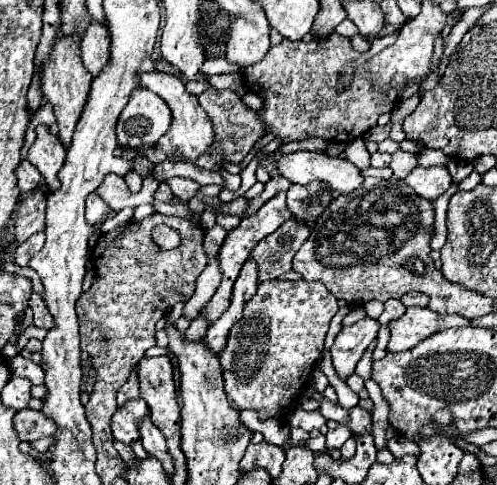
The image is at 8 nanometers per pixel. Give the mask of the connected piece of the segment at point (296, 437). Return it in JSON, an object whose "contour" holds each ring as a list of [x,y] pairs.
{"contour":[[[291,429],[289,439],[287,439],[285,445],[281,445],[281,449],[283,451],[287,451],[289,447],[303,447],[303,449],[307,449],[307,445],[305,445],[307,439],[309,439],[309,433],[307,431],[303,431],[303,429]]]}

